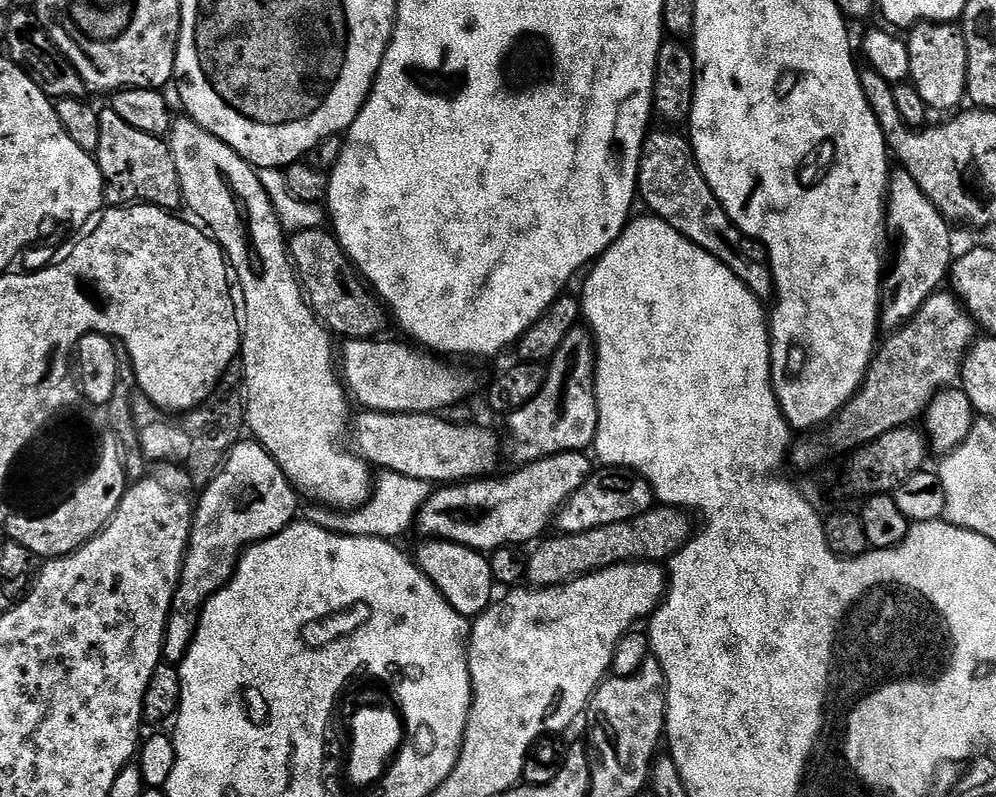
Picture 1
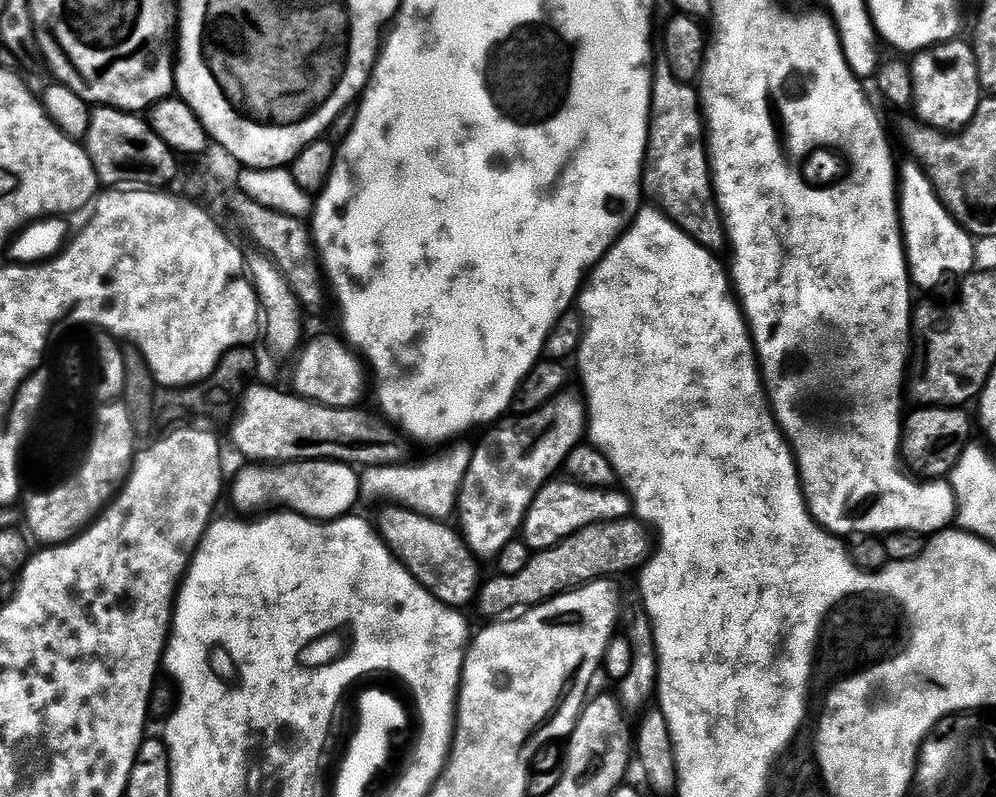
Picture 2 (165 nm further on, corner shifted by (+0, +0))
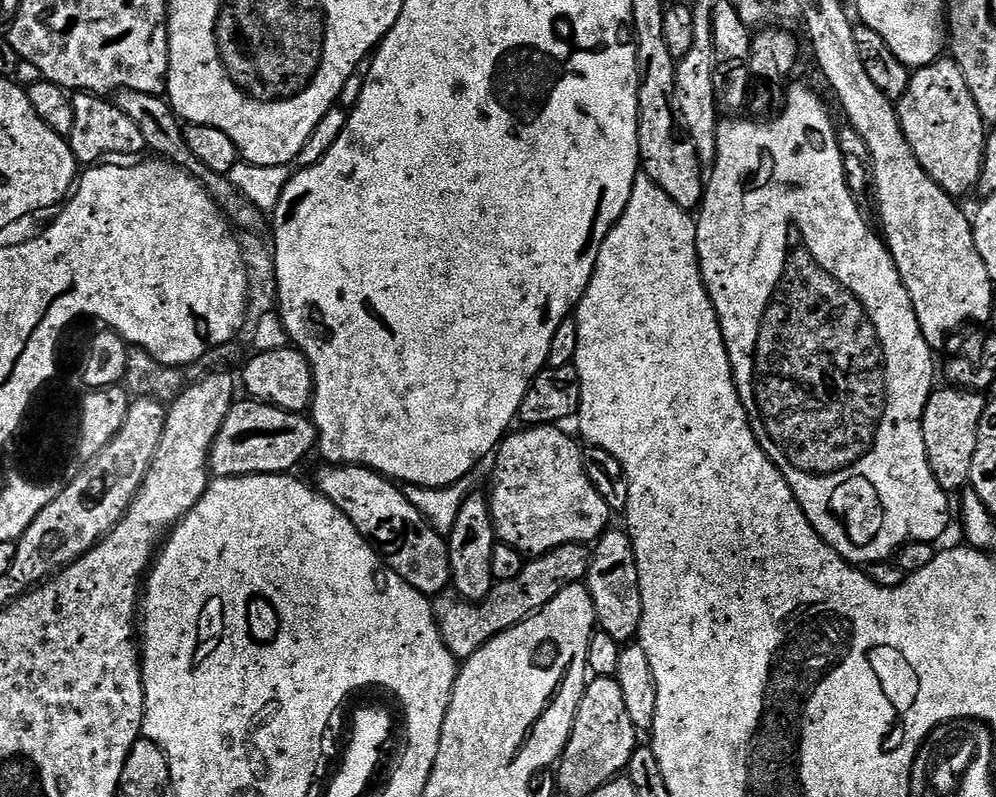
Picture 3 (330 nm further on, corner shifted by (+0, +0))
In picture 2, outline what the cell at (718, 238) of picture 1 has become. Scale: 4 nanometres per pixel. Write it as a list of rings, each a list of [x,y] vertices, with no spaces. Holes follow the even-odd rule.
[[[666,62],[655,65],[652,78],[652,115],[648,122],[648,149],[644,155],[642,192],[645,197],[652,196],[651,203],[670,217],[687,236],[694,238],[694,242],[701,244],[706,251],[713,254],[720,254],[723,248],[725,251],[726,229],[712,187],[712,170],[708,159],[700,94],[692,84],[683,84],[681,80],[674,78]]]

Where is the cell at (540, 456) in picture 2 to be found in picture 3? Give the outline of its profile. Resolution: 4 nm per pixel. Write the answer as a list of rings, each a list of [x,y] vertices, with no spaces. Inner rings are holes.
[[[473,494],[466,498],[462,510],[458,510],[458,522],[454,522],[451,532],[447,533],[448,553],[450,554],[450,564],[452,566],[451,587],[459,596],[465,600],[479,602],[485,600],[490,594],[493,586],[492,578],[492,555],[498,543],[496,539],[496,526],[492,521],[490,511],[490,500],[487,495]]]

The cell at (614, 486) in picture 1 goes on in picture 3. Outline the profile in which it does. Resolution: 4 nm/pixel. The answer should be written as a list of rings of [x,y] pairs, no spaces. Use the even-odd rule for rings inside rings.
[[[541,424],[520,430],[524,432],[513,431],[500,441],[494,456],[496,469],[492,472],[490,511],[496,526],[496,539],[501,544],[508,544],[514,550],[523,552],[528,558],[544,556],[558,546],[567,544],[591,545],[609,531],[608,519],[614,516],[612,507],[606,498],[602,498],[602,494],[598,494],[594,482],[590,482],[586,474],[581,441],[575,435],[567,436],[564,430],[560,426]]]

